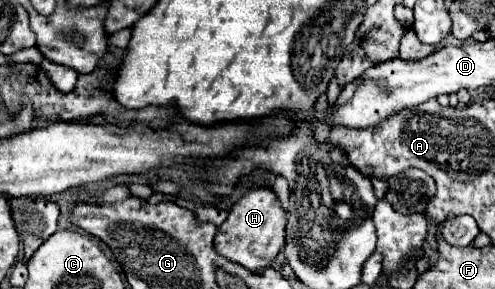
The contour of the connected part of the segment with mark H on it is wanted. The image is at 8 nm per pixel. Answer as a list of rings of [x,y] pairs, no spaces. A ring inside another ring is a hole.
[[[268,188],[250,190],[240,198],[238,204],[234,204],[224,224],[218,226],[214,248],[216,252],[220,252],[220,256],[248,268],[250,272],[264,272],[264,268],[272,264],[272,260],[284,246],[284,226],[286,214],[278,204],[276,194]]]

